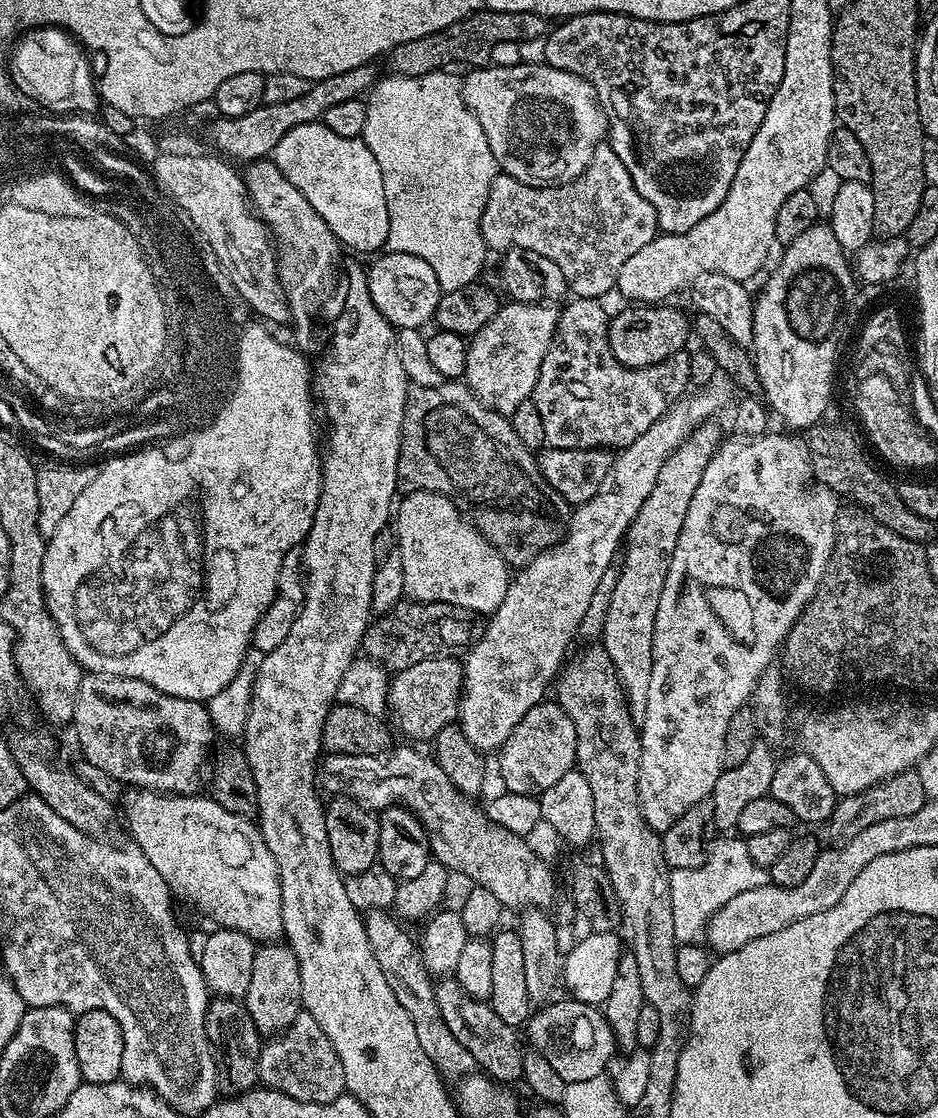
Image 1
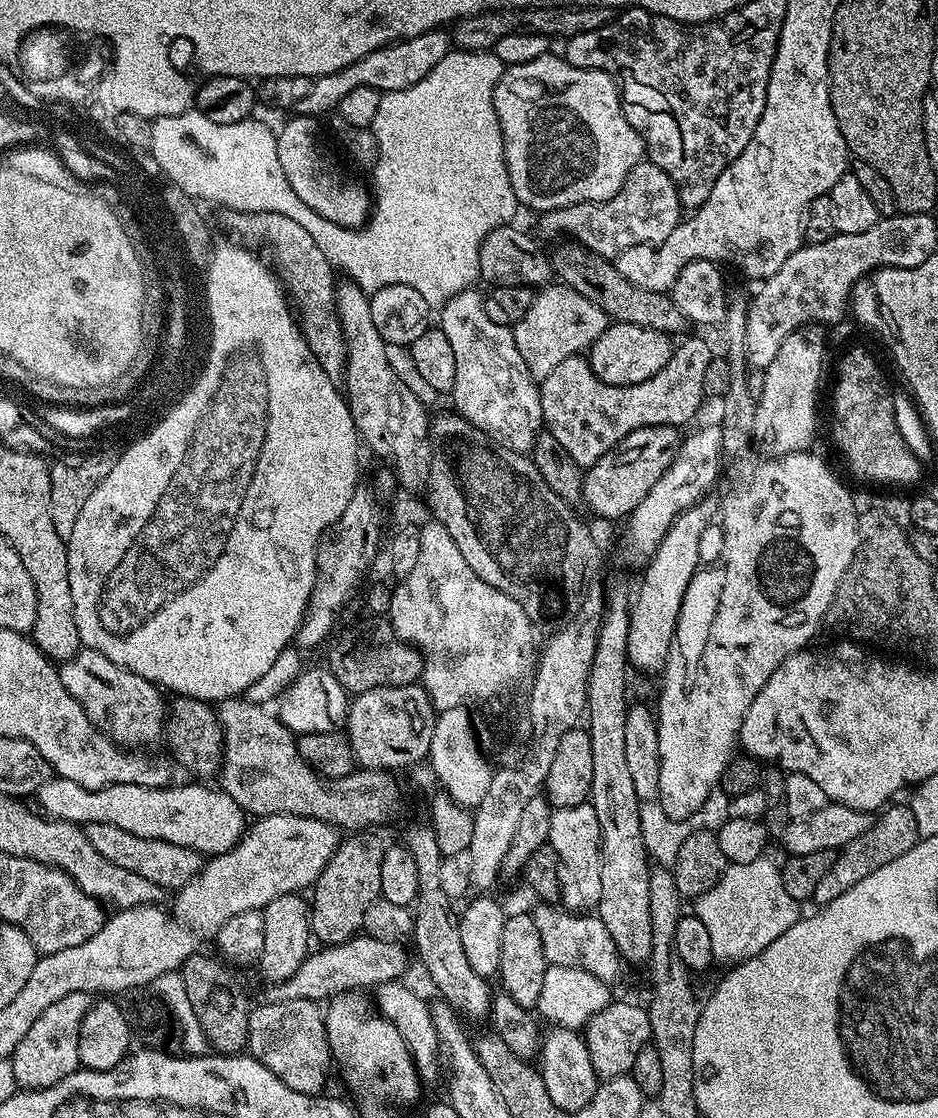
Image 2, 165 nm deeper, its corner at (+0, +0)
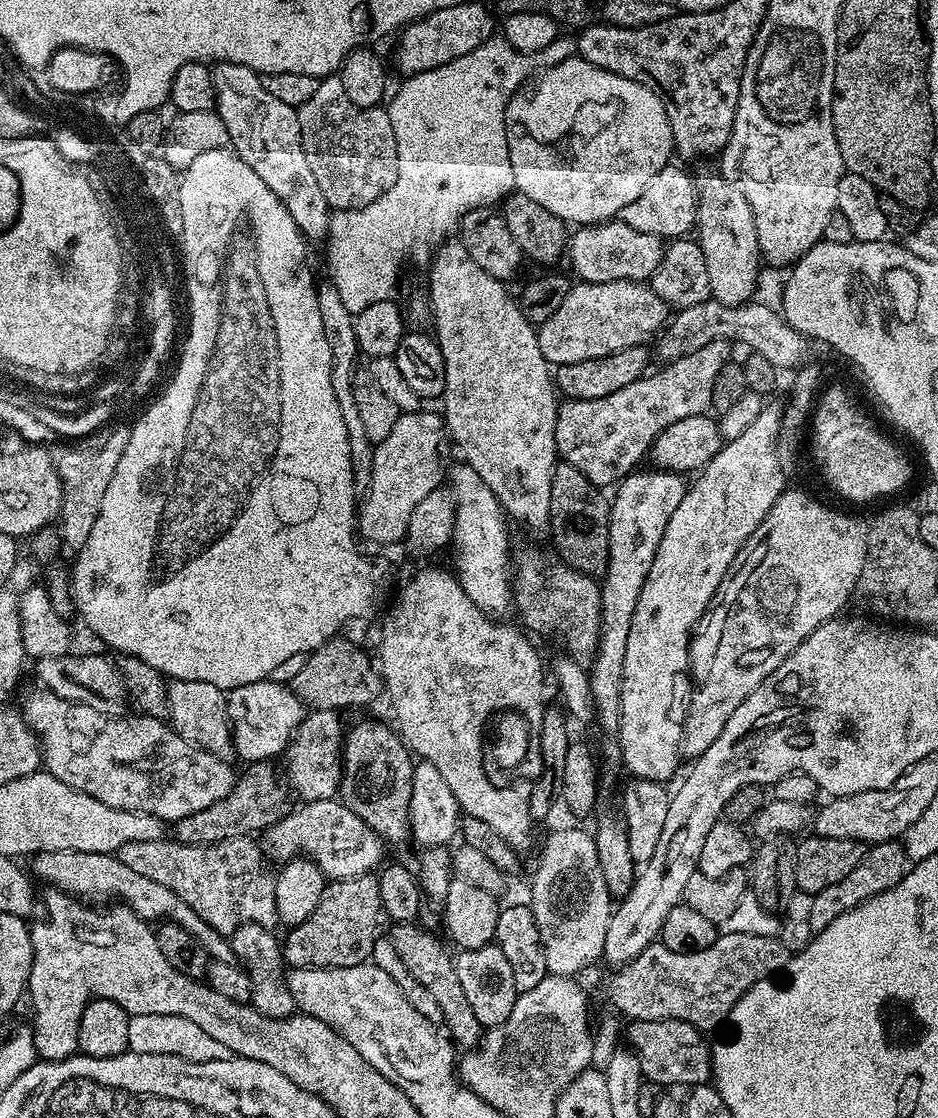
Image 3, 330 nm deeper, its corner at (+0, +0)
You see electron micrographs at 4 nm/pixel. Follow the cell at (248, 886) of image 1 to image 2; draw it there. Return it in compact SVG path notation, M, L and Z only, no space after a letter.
M53 778L39 789L39 807L45 817L66 820L69 824L113 824L118 830L174 842L200 853L201 857L220 856L233 848L246 831L246 813L219 787L203 788L203 783L180 784L167 788L115 784L98 790L78 786L78 782Z

